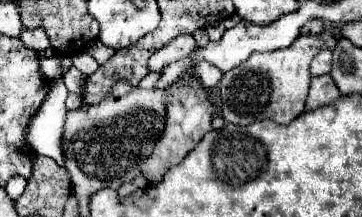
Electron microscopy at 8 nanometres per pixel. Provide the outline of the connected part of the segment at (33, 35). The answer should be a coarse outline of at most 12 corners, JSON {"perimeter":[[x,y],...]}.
{"perimeter":[[42,28],[24,30],[20,40],[36,52],[50,46]]}

